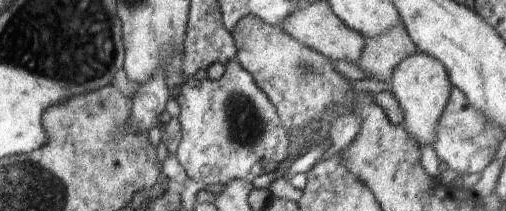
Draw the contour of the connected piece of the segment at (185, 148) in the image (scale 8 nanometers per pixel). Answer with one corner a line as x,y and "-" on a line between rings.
235,59
225,65
224,75
219,80
197,80
194,77
184,82
176,100
180,105
179,121
182,125
182,140
176,156
188,178
208,186
226,185
236,179
253,182
258,176
275,171
286,158
290,146
288,130
282,128
270,100

